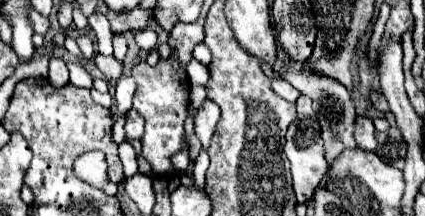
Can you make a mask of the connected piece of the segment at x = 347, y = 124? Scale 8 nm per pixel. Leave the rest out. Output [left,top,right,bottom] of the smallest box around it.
[281,63,357,163]

